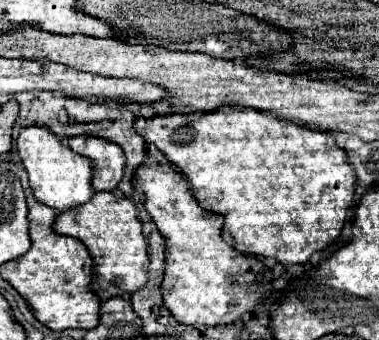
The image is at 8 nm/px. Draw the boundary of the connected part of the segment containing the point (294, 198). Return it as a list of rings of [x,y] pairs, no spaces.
[[[219,108],[215,112],[191,112],[191,116],[139,116],[135,130],[189,178],[193,194],[203,208],[225,218],[223,240],[235,250],[275,258],[285,266],[305,264],[313,252],[323,250],[341,234],[347,208],[353,202],[357,176],[331,132],[283,122],[251,108]]]

